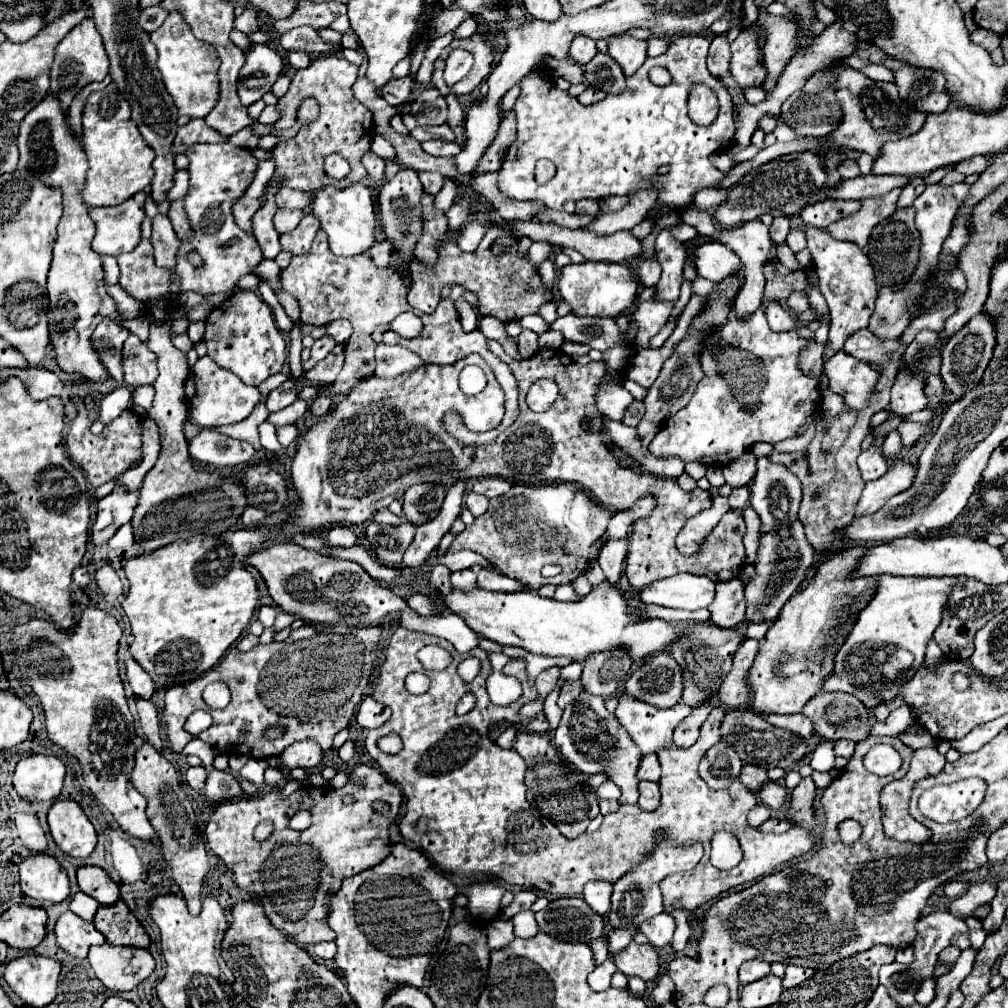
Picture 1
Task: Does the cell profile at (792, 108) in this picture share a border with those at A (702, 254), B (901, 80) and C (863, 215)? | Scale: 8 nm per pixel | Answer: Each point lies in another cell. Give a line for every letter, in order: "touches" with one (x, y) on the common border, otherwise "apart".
A: apart
B: apart
C: apart

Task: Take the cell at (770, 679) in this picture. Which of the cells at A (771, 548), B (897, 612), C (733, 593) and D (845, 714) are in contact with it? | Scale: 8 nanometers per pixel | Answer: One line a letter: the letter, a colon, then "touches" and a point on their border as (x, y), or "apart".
A: touches (783, 606)
B: touches (849, 632)
C: apart
D: touches (810, 699)

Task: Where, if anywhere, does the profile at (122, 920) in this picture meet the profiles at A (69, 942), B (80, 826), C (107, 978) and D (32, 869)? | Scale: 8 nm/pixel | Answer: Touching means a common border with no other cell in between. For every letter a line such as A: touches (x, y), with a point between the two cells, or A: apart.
A: touches (98, 930)
B: apart
C: touches (139, 947)
D: apart

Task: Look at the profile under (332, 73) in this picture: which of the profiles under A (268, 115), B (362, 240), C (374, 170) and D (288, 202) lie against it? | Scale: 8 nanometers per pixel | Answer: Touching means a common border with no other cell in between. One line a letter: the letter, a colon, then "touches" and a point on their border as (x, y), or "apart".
A: touches (279, 116)
B: touches (334, 186)
C: touches (363, 164)
D: touches (297, 188)

